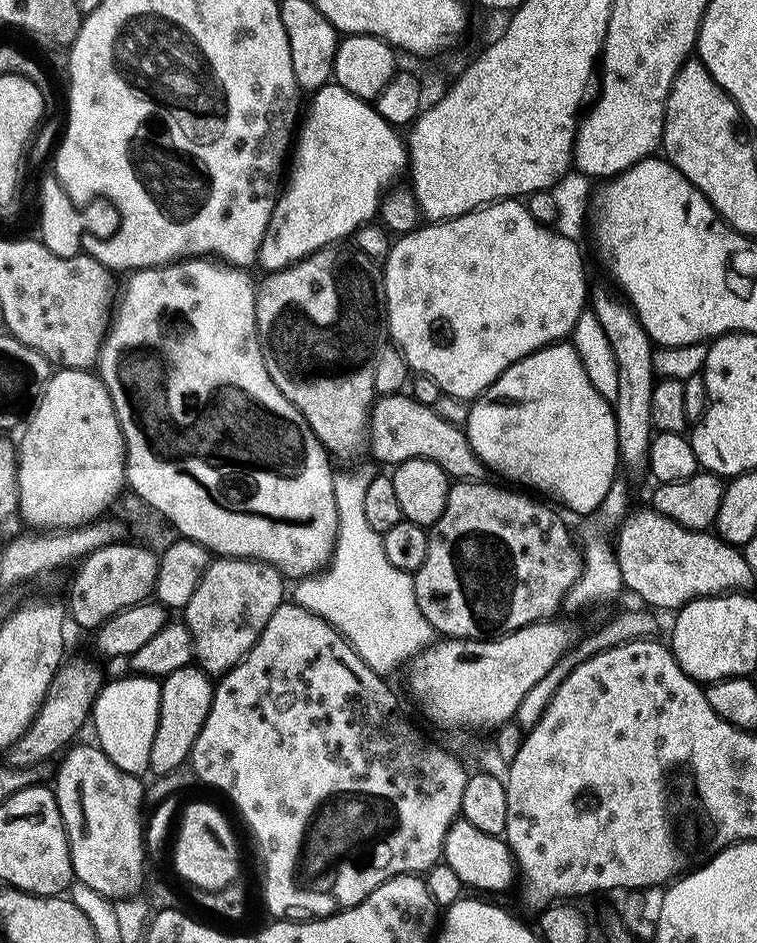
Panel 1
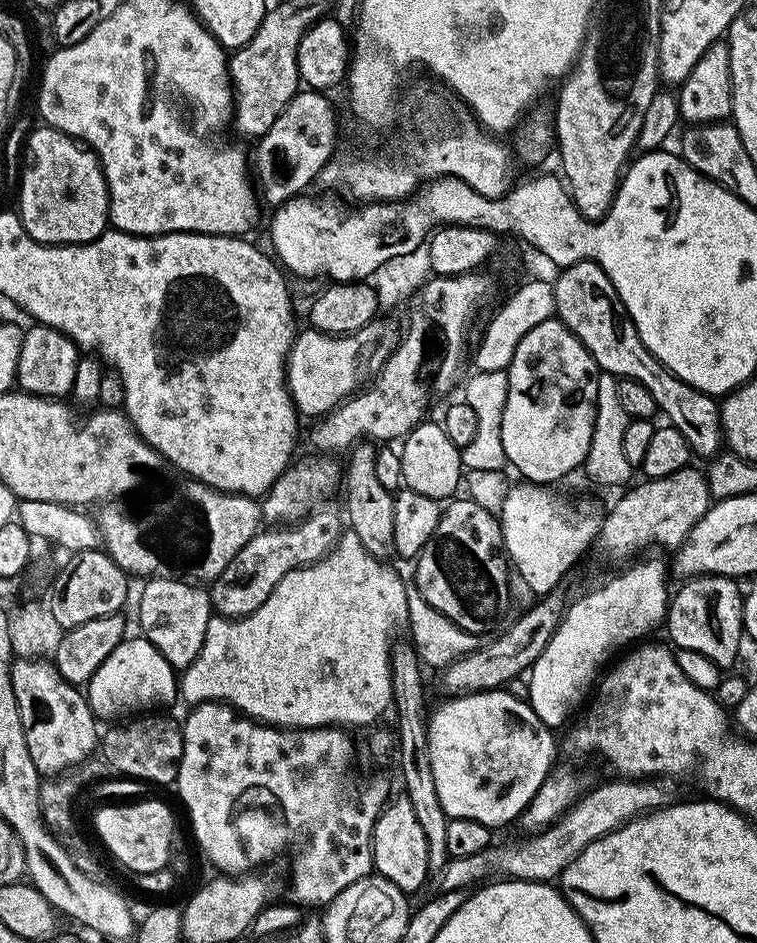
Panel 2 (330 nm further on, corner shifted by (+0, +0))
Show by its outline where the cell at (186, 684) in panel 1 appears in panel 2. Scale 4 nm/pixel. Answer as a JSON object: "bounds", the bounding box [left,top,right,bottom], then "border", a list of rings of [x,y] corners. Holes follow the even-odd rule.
{"bounds":[136,576,214,670],"border":[[[154,576],[145,579],[143,584],[140,605],[136,608],[137,614],[140,615],[139,635],[151,642],[154,650],[158,650],[158,654],[162,654],[162,658],[166,658],[166,662],[170,662],[172,668],[177,670],[188,668],[194,662],[194,658],[198,658],[202,642],[206,642],[206,630],[214,615],[209,589],[196,582],[175,580],[172,576]]]}

